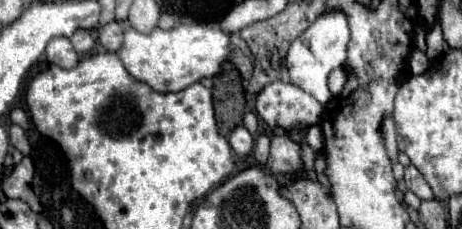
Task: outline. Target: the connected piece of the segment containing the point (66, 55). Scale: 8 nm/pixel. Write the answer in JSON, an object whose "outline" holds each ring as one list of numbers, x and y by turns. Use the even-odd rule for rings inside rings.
{"outline":[[55,37,53,41,49,41,49,45,45,49,45,55,47,55,49,63,55,63,63,69,71,69,79,61,77,51,73,49,73,45,67,37]]}

